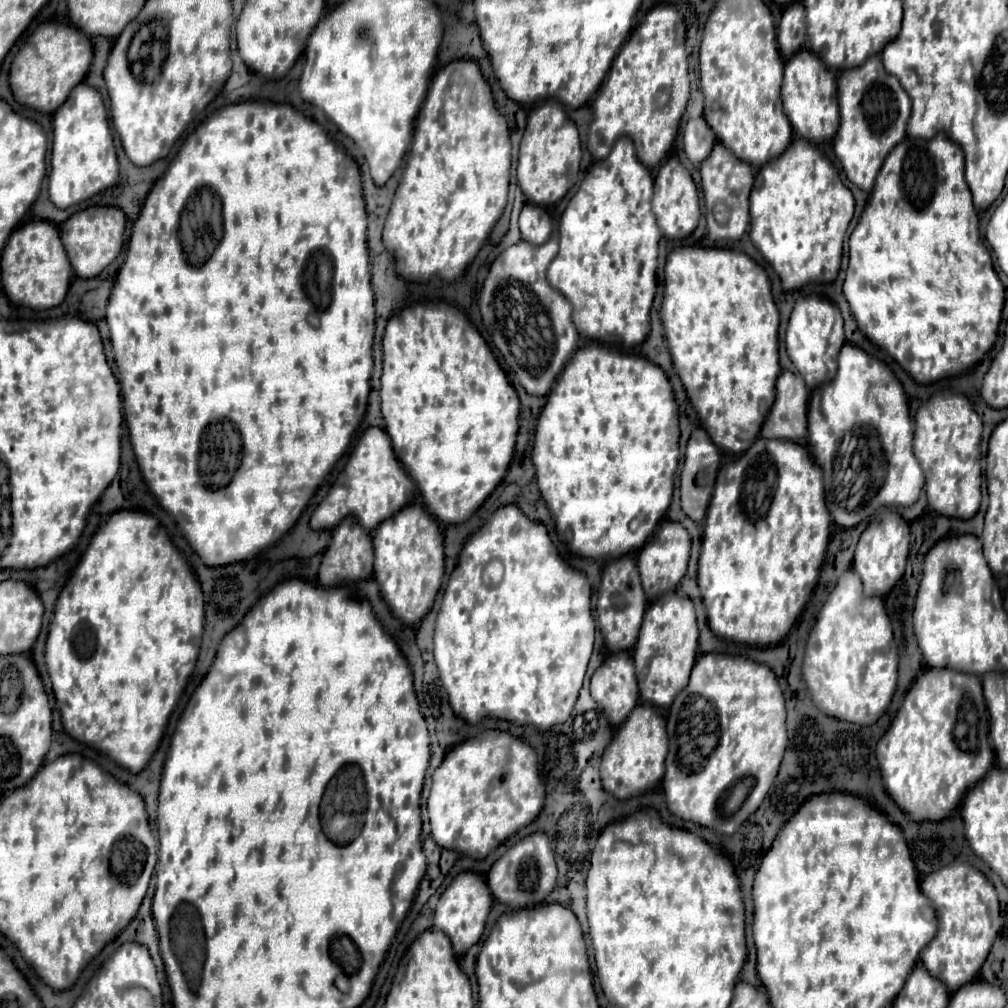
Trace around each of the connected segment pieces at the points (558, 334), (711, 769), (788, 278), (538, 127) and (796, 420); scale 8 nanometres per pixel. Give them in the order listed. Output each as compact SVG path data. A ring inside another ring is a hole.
M552 236L542 246L532 246L524 240L504 250L490 266L488 278L480 292L480 316L494 346L500 350L506 364L516 372L520 384L528 394L546 396L560 376L572 352L580 346L580 336L570 318L570 304L556 292L548 280L546 270L556 256L558 236Z
M706 654L698 658L688 688L676 696L668 710L668 738L670 752L664 774L668 810L718 836L732 836L766 798L788 744L786 706L774 672L740 656Z
M794 138L782 156L764 164L764 168L760 168L760 172L756 174L756 182L750 192L750 240L780 276L782 288L786 292L800 290L810 282L830 284L836 280L842 260L844 236L852 216L854 196L842 184L838 170L826 156L820 154L816 146L808 144L802 138Z
M548 100L542 106L534 108L528 116L528 126L520 144L520 158L516 168L516 178L526 196L526 202L536 206L552 206L560 202L578 180L580 154L582 150L578 128L566 116L562 104Z
M782 372L776 384L776 402L762 428L762 436L802 444L808 434L808 396L810 392L800 376Z

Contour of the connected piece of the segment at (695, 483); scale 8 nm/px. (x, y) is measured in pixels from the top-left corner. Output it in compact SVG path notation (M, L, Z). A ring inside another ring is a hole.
M696 428L688 440L686 446L686 460L684 460L684 468L680 474L680 504L682 504L682 512L694 520L694 522L704 522L710 498L712 498L712 488L716 482L716 472L720 468L720 452L714 446L714 442L710 440L710 436L702 430Z

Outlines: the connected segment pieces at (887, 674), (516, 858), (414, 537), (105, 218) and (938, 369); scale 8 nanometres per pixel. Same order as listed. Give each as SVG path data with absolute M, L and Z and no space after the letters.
M848 570L822 606L806 644L802 674L814 704L844 722L876 724L894 696L896 664L898 650L882 598L866 596L862 580Z
M544 832L530 834L514 844L488 872L488 888L494 898L514 910L538 906L556 886L556 862L550 848L550 838Z
M406 506L392 518L384 520L372 532L372 544L374 544L374 580L380 586L384 602L388 604L392 614L398 616L404 624L408 626L420 624L420 620L430 612L444 576L444 540L436 520L418 506Z
M88 208L80 214L74 214L70 220L66 220L60 228L60 238L64 242L64 248L68 252L68 260L74 268L74 274L78 278L96 278L102 274L102 270L116 260L116 256L122 250L124 244L124 228L126 228L126 216L120 208Z
M936 136L932 140L904 138L904 142L900 142L884 160L884 168L876 178L870 202L864 208L858 226L850 236L850 262L848 262L846 280L844 280L844 296L850 304L850 310L858 328L866 334L866 338L874 342L878 348L882 348L884 352L888 352L918 384L934 384L934 380L958 376L970 370L974 364L982 362L984 356L994 348L998 338L998 326L1002 320L1004 286L998 274L994 272L990 252L982 244L982 238L978 232L978 214L972 206L972 192L964 180L964 152L960 146L952 144L946 136Z

